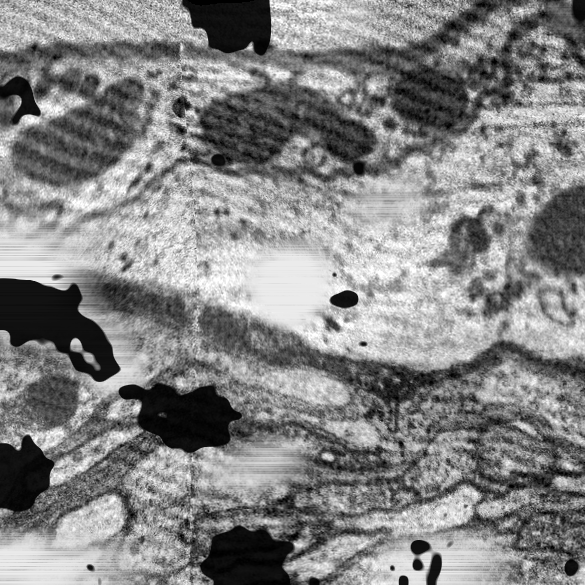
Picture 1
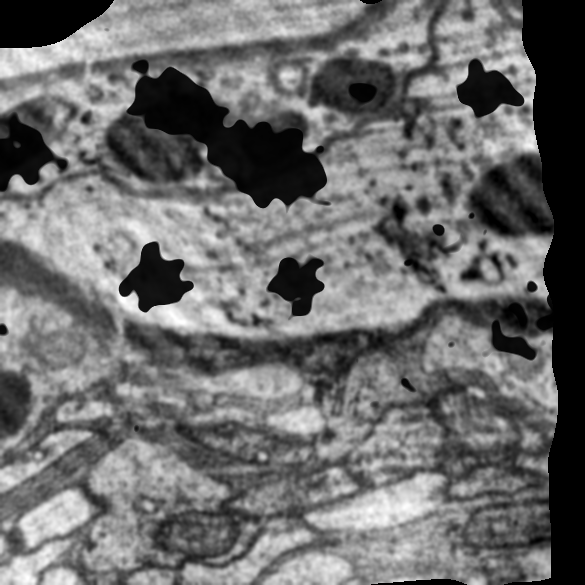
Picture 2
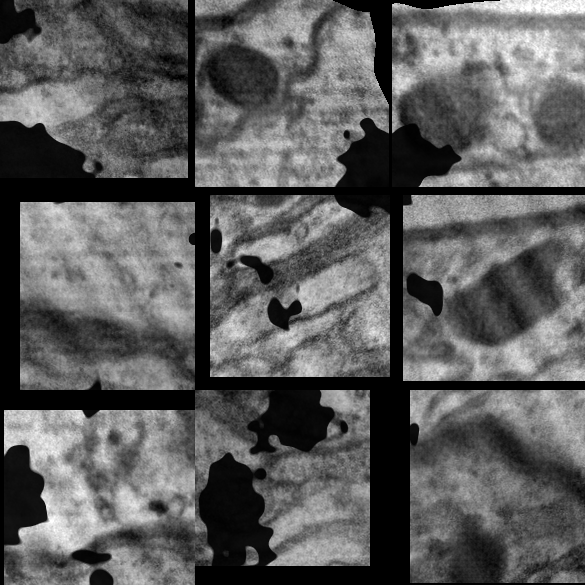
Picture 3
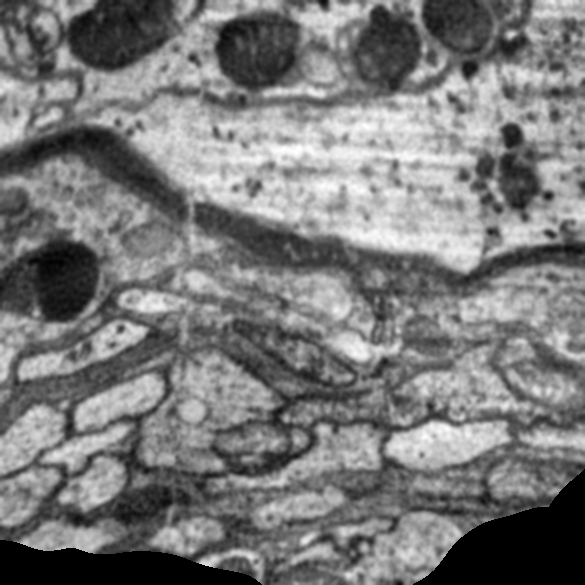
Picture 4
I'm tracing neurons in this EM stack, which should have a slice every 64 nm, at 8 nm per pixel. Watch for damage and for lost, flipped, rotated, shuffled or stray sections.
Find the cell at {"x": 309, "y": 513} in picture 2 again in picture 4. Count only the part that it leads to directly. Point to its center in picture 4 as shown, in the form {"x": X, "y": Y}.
{"x": 435, "y": 445}

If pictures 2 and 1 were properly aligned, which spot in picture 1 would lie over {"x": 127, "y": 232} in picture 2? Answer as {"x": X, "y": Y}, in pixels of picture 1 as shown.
{"x": 214, "y": 214}

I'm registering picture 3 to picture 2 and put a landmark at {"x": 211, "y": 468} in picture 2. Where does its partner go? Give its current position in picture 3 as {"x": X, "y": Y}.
{"x": 242, "y": 433}

